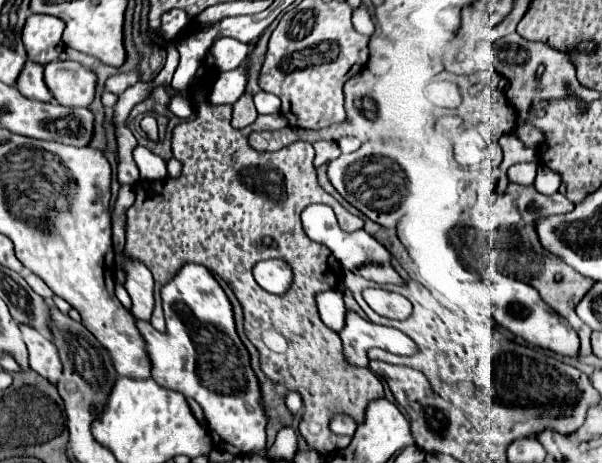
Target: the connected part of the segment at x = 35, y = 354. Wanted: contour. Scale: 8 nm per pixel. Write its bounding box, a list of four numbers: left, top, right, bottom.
[20,326,62,386]

